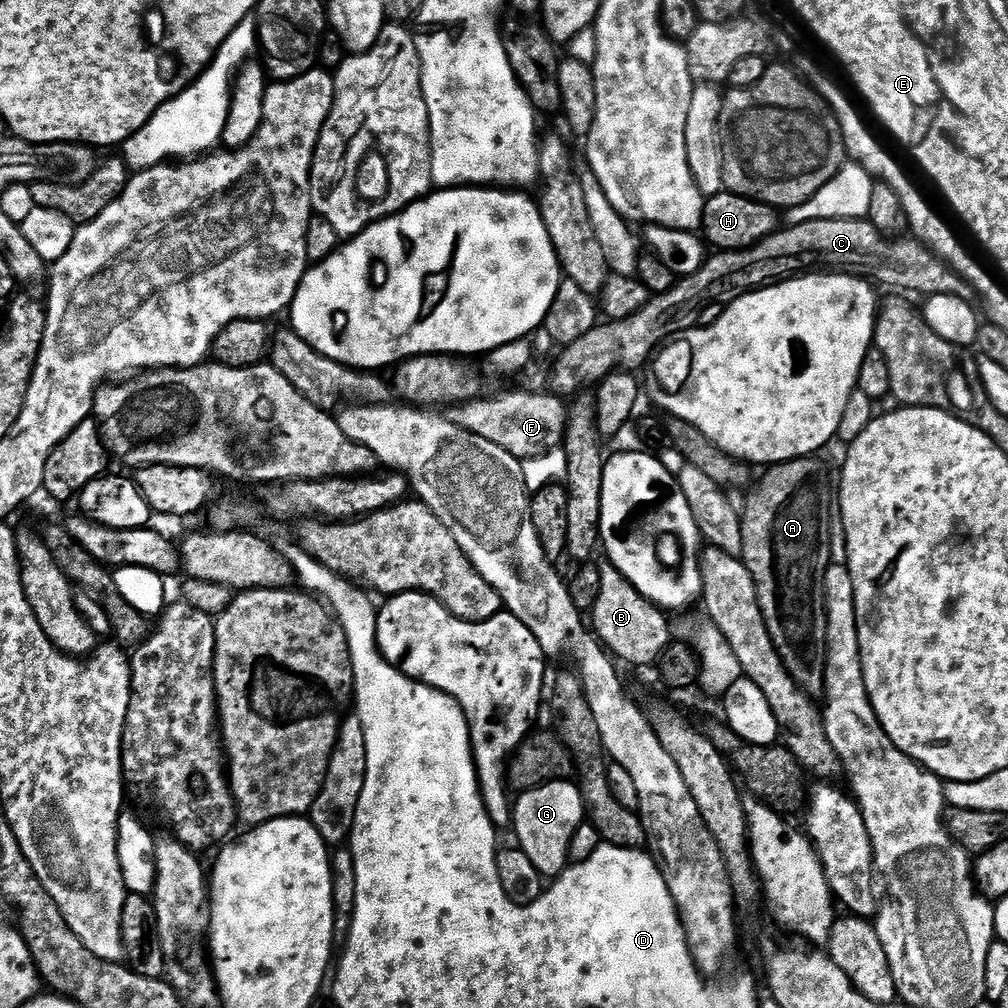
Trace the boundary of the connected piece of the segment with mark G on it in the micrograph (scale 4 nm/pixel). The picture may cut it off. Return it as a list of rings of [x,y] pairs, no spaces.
[[[553,780],[540,787],[525,789],[513,803],[512,831],[518,840],[517,847],[544,878],[555,878],[568,866],[570,839],[586,818],[580,789],[569,782]]]

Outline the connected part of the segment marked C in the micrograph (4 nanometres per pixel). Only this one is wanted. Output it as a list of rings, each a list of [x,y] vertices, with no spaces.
[[[826,218],[825,220],[810,220],[800,225],[788,226],[774,232],[765,240],[752,245],[751,248],[738,248],[735,250],[720,250],[709,255],[704,261],[704,267],[698,269],[694,274],[681,276],[675,281],[672,288],[660,295],[653,295],[648,304],[642,306],[632,317],[613,320],[611,322],[597,323],[595,328],[582,335],[573,344],[567,345],[552,372],[552,384],[557,393],[572,392],[580,394],[585,390],[606,379],[612,372],[621,368],[624,370],[637,370],[649,363],[650,357],[665,342],[677,337],[689,328],[697,327],[699,312],[706,304],[729,302],[745,296],[747,292],[756,292],[760,288],[767,288],[769,284],[775,284],[781,280],[787,280],[799,276],[805,270],[843,270],[848,274],[861,274],[865,272],[868,276],[877,276],[884,284],[897,284],[905,293],[912,292],[917,288],[923,294],[939,294],[951,289],[954,282],[949,271],[931,256],[919,243],[900,244],[896,248],[896,264],[892,261],[891,243],[886,242],[879,230],[872,225],[871,220],[865,218],[855,220],[854,218]]]

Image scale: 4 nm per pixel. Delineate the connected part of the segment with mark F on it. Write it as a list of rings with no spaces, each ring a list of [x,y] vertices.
[[[510,392],[506,396],[494,400],[477,399],[469,402],[454,414],[456,423],[466,430],[486,438],[486,442],[494,442],[494,446],[502,446],[514,458],[522,462],[536,460],[547,452],[561,447],[564,442],[564,432],[568,426],[569,405],[563,404],[561,397],[539,396],[536,392]]]

